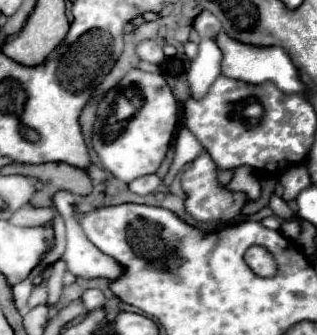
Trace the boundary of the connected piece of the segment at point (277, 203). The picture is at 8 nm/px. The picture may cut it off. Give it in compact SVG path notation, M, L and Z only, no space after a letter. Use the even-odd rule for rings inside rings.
M273 194L273 196L271 196L271 200L269 200L269 208L271 208L279 218L283 218L283 220L299 218L297 214L293 214L293 210L287 206L287 202L285 202L283 198L279 198L277 194Z

